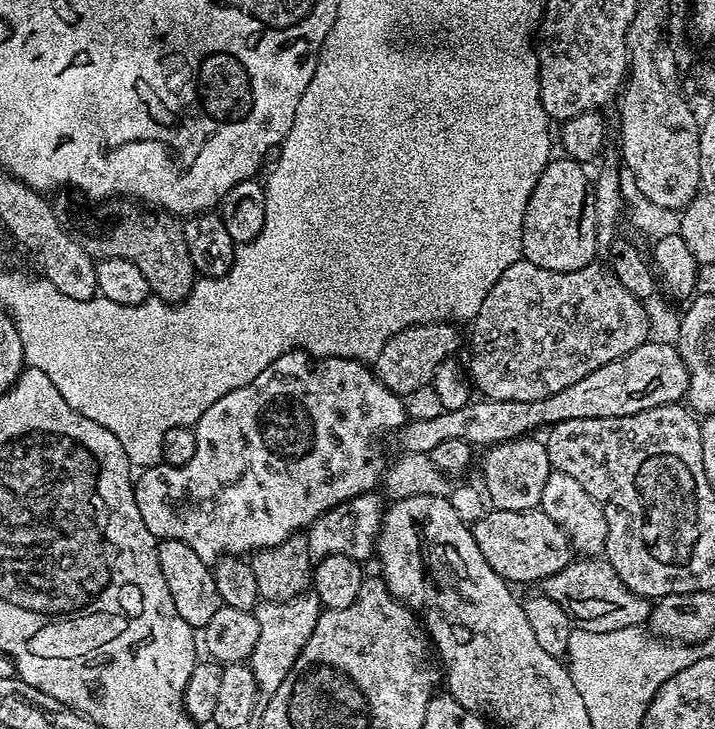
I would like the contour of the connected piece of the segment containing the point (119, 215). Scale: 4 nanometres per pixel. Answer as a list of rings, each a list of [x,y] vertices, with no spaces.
[[[57,195],[51,201],[58,222],[72,235],[74,242],[86,250],[93,260],[126,258],[142,270],[150,282],[152,296],[168,304],[183,302],[196,285],[198,273],[190,262],[184,225],[173,213],[155,206],[145,206],[131,198],[100,198],[79,208],[68,196]]]

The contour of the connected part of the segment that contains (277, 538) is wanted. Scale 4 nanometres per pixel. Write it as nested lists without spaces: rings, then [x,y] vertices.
[[[299,350],[282,354],[274,358],[274,362],[270,362],[270,366],[266,366],[266,370],[262,370],[262,374],[254,378],[254,382],[238,390],[230,390],[226,398],[218,398],[218,402],[214,402],[214,406],[210,406],[210,410],[202,414],[202,418],[194,425],[198,438],[198,450],[194,450],[194,458],[190,458],[186,466],[172,468],[161,462],[152,468],[143,469],[135,477],[136,501],[138,511],[142,514],[142,522],[146,522],[146,530],[150,530],[150,534],[154,534],[157,541],[186,542],[186,546],[190,546],[190,550],[194,550],[194,554],[198,554],[198,558],[202,558],[202,562],[206,562],[209,566],[221,560],[223,556],[243,557],[245,554],[261,552],[264,548],[278,546],[286,542],[286,538],[311,528],[312,523],[331,508],[336,508],[347,500],[353,500],[356,496],[362,496],[365,492],[371,492],[381,483],[386,459],[384,460],[384,448],[380,445],[380,439],[391,428],[399,430],[404,427],[406,423],[404,404],[405,401],[401,397],[386,386],[382,386],[375,371],[365,361],[337,356],[311,356],[309,352]]]

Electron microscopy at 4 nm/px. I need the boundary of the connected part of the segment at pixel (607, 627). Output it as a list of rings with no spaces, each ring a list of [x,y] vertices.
[[[576,558],[542,582],[543,595],[554,598],[582,630],[609,632],[643,625],[652,613],[649,597],[634,594],[604,558]]]

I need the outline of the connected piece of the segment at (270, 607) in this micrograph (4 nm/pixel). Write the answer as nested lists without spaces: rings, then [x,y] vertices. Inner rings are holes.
[[[309,590],[289,600],[265,600],[257,603],[254,611],[258,618],[258,642],[246,663],[254,674],[254,682],[261,697],[267,698],[274,694],[274,690],[278,690],[278,686],[282,686],[286,674],[290,674],[290,666],[298,662],[302,646],[310,642],[310,634],[314,634],[322,605],[316,591]]]

